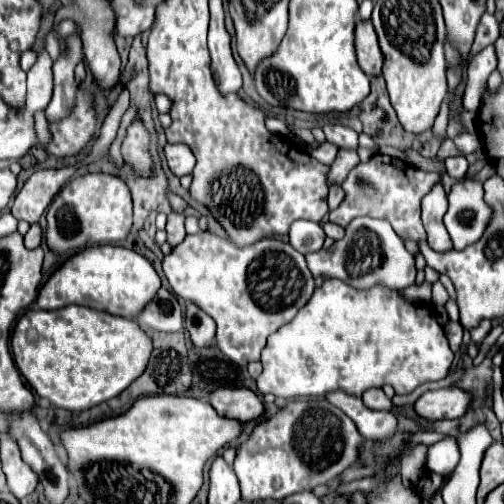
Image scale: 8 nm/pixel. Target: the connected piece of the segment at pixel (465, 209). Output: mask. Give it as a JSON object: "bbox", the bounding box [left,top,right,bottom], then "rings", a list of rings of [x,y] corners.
{"bbox":[445,181,493,249],"rings":[[[457,181],[449,193],[449,211],[445,213],[445,227],[455,249],[465,249],[485,233],[493,209],[483,199],[481,181]]]}

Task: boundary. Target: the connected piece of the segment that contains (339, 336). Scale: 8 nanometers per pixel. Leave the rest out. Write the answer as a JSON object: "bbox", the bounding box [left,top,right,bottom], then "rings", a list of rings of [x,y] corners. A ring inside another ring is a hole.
{"bbox":[257,279,453,399],"rings":[[[327,279],[317,287],[305,307],[295,315],[295,319],[279,327],[269,339],[261,353],[263,373],[257,377],[259,393],[273,393],[275,397],[295,399],[295,397],[325,397],[333,391],[345,391],[347,395],[361,397],[363,391],[371,387],[391,385],[397,395],[411,393],[415,387],[427,381],[439,381],[447,377],[453,351],[445,337],[443,327],[437,321],[437,311],[429,303],[415,303],[405,299],[399,291],[389,291],[389,287],[377,287],[357,291],[347,287],[339,279]]]}

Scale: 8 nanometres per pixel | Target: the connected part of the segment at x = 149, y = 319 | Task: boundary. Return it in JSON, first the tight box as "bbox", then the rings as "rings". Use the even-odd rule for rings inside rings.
{"bbox":[137,287,183,331],"rings":[[[165,287],[157,293],[157,301],[153,299],[149,307],[143,309],[143,313],[137,317],[137,323],[143,327],[151,327],[157,331],[181,331],[183,329],[183,311],[173,293],[169,293]]]}

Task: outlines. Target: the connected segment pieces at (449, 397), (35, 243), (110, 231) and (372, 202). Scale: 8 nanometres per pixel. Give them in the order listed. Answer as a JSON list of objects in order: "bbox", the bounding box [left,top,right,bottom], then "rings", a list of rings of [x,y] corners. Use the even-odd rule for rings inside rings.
[{"bbox":[415,387,473,421],"rings":[[[449,387],[423,393],[415,403],[415,411],[419,413],[419,417],[429,421],[457,419],[471,409],[471,403],[473,395],[469,391],[463,391],[459,387]]]},{"bbox":[25,225,43,249],"rings":[[[31,225],[31,229],[25,235],[25,247],[27,249],[35,249],[35,247],[39,247],[41,239],[43,239],[43,233],[41,233],[39,225]]]},{"bbox":[45,173,133,257],"rings":[[[85,173],[71,179],[47,207],[45,243],[59,257],[93,245],[117,245],[129,235],[131,223],[133,207],[127,185],[107,173]]]},{"bbox":[329,153,439,239],"rings":[[[375,153],[367,163],[359,163],[343,181],[345,199],[335,211],[329,213],[329,219],[341,227],[347,227],[355,217],[371,215],[375,219],[387,219],[401,239],[425,239],[425,229],[421,223],[421,199],[431,191],[433,183],[439,181],[439,173],[421,171],[401,159]]]}]

